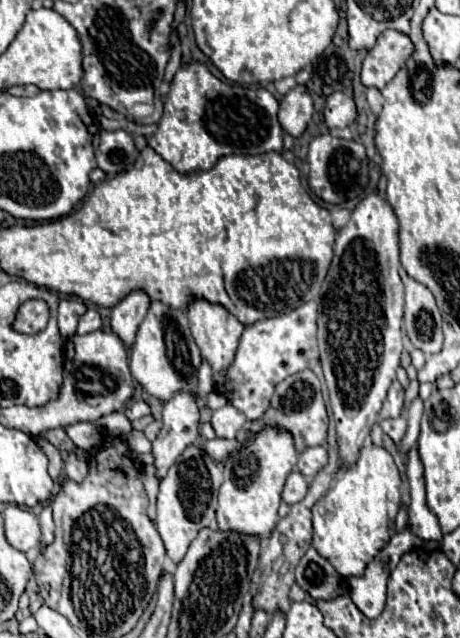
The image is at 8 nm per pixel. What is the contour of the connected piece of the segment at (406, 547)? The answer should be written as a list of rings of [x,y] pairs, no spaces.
[[[407,527],[405,531],[391,537],[391,541],[367,565],[361,577],[349,577],[351,599],[369,619],[381,615],[387,599],[387,579],[391,571],[397,567],[401,557],[417,545],[421,545],[421,539],[411,531],[411,527]]]

